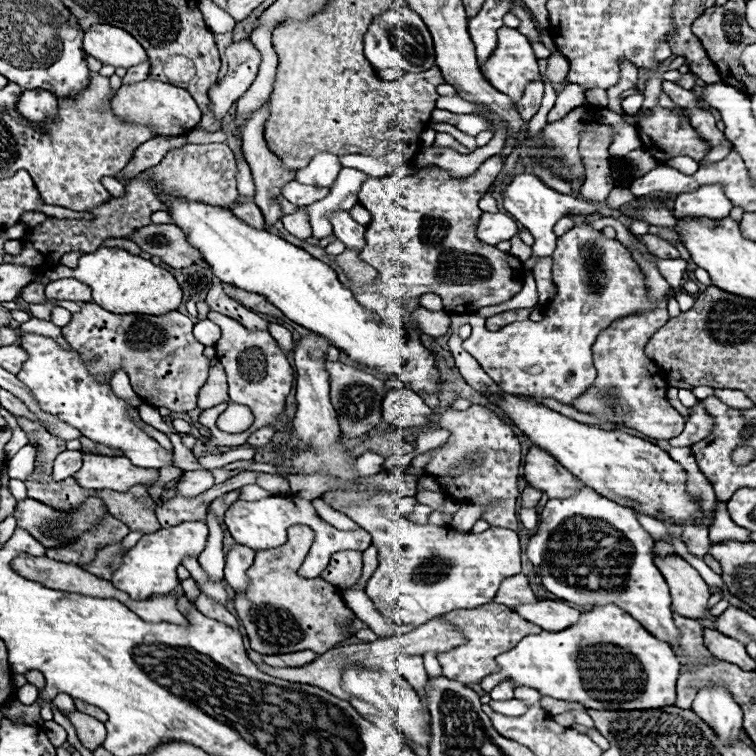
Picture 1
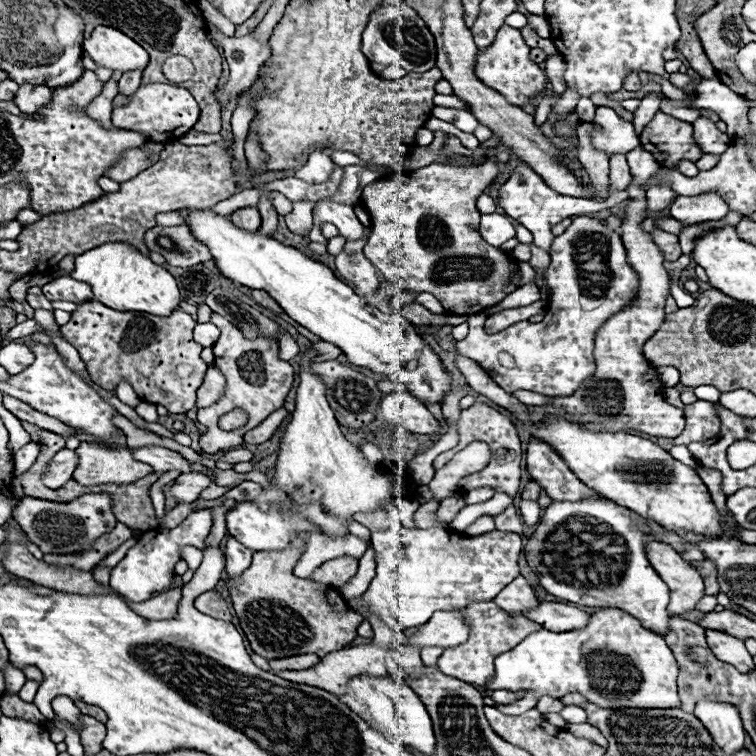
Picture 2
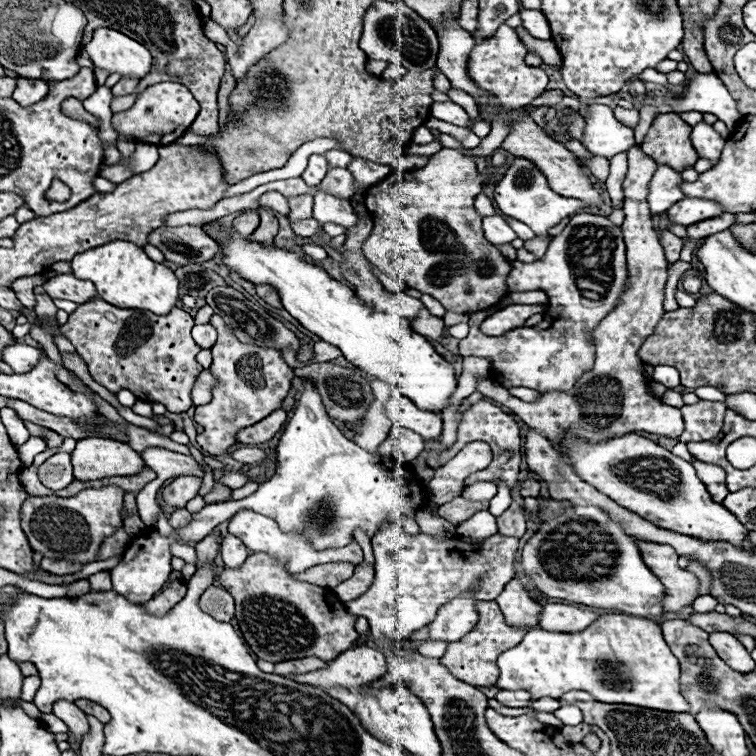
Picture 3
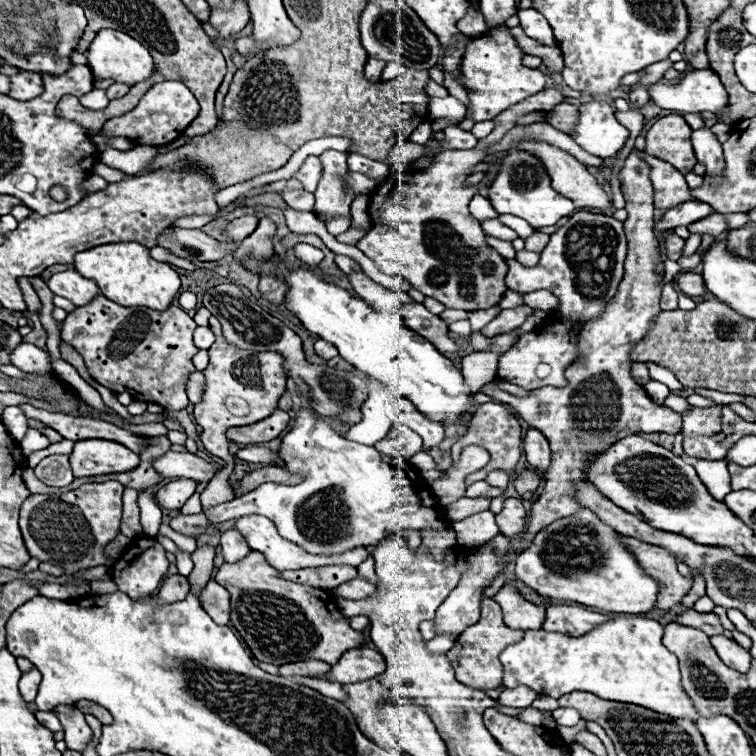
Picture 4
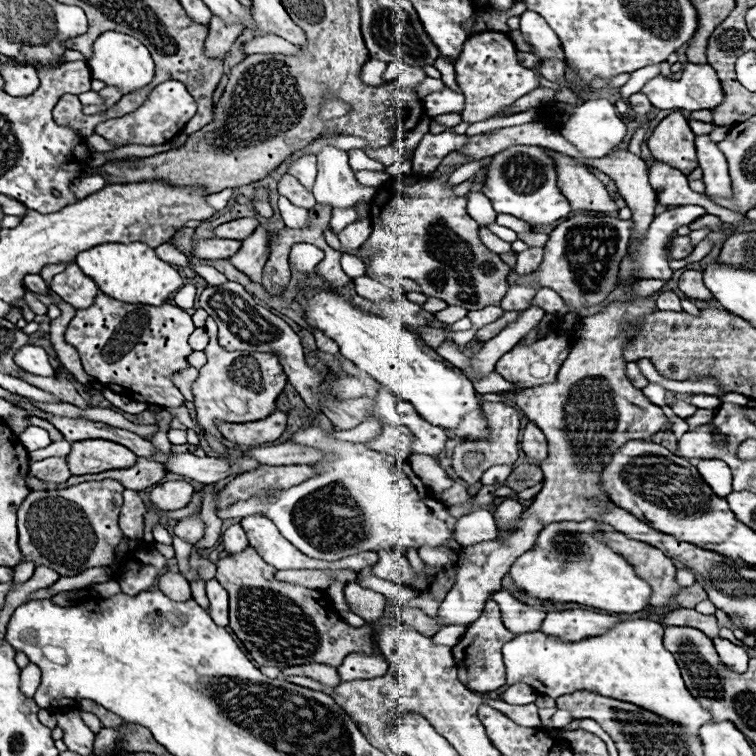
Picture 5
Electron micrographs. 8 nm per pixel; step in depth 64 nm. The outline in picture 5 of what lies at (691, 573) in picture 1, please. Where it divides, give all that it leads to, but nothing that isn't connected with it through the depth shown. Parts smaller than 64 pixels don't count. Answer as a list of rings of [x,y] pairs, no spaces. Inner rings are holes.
[[[600,524],[596,536],[598,536],[598,540],[604,540],[604,544],[606,544],[608,548],[612,548],[612,550],[618,552],[620,556],[624,556],[626,562],[634,568],[634,572],[636,572],[638,576],[642,576],[642,580],[646,580],[646,582],[652,586],[650,606],[666,606],[666,604],[670,602],[670,598],[676,596],[678,588],[682,588],[682,586],[676,582],[676,568],[674,568],[674,564],[672,564],[658,548],[652,548],[650,544],[632,540],[632,538],[628,538],[626,534],[616,532],[616,530],[614,530],[612,526],[608,526],[608,524]]]

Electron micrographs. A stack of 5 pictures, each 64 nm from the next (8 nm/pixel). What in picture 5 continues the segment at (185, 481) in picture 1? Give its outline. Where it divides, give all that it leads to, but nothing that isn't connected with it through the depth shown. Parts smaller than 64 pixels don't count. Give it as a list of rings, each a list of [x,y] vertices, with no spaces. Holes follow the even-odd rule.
[[[172,480],[166,484],[156,486],[150,492],[150,502],[156,510],[178,510],[184,508],[194,494],[192,484],[184,480]]]

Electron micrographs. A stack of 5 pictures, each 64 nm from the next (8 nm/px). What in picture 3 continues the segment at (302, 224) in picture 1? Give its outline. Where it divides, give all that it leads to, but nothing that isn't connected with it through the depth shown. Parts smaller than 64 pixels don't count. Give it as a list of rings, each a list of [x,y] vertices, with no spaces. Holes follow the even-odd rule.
[[[300,194],[300,196],[290,196],[290,220],[304,220],[312,216],[312,196],[310,194]]]

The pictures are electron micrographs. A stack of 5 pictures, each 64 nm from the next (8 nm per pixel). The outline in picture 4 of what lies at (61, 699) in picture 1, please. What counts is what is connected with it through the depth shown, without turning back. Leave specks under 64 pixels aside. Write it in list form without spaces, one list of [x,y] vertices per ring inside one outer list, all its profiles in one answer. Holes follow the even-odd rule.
[[[60,704],[54,708],[54,714],[58,716],[62,728],[64,728],[64,742],[68,750],[84,752],[88,742],[92,740],[92,730],[88,728],[84,714],[76,706]]]

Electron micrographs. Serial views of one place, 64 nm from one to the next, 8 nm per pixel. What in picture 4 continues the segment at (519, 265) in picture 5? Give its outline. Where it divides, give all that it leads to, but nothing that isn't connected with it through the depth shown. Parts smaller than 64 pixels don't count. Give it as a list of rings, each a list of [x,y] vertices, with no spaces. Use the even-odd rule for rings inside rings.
[[[522,250],[522,252],[516,252],[516,260],[518,260],[522,266],[530,268],[530,266],[538,264],[540,254],[538,254],[538,252],[528,252],[528,250]]]

